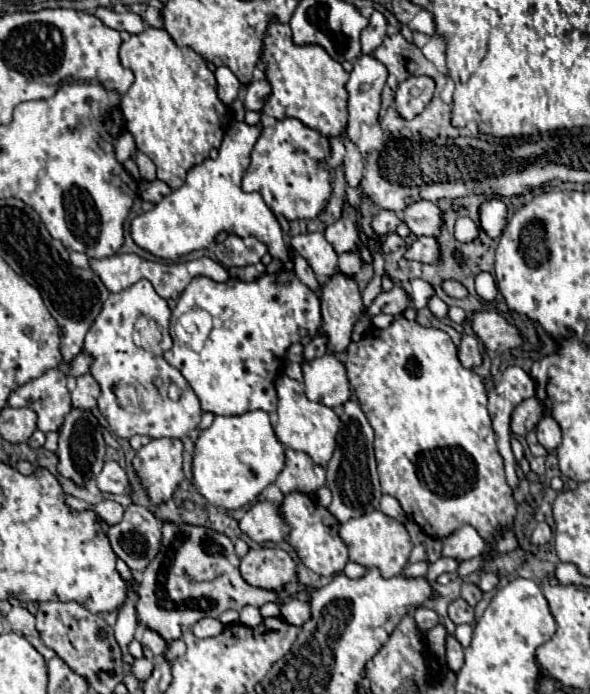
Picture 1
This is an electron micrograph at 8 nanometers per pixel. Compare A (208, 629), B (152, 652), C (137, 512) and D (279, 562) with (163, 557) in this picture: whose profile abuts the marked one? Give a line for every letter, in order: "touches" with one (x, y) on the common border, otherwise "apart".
A: touches (201, 619)
B: touches (157, 633)
C: touches (158, 551)
D: touches (260, 587)

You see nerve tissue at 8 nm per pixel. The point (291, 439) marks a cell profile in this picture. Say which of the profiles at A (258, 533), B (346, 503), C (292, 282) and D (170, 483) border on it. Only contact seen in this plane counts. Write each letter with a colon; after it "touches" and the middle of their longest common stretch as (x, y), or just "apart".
A: apart
B: touches (335, 442)
C: touches (276, 391)
D: apart

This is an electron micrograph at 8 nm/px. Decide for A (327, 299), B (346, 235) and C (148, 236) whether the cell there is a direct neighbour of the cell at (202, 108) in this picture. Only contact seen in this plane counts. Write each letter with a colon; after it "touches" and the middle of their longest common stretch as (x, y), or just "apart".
A: apart
B: apart
C: touches (188, 172)

